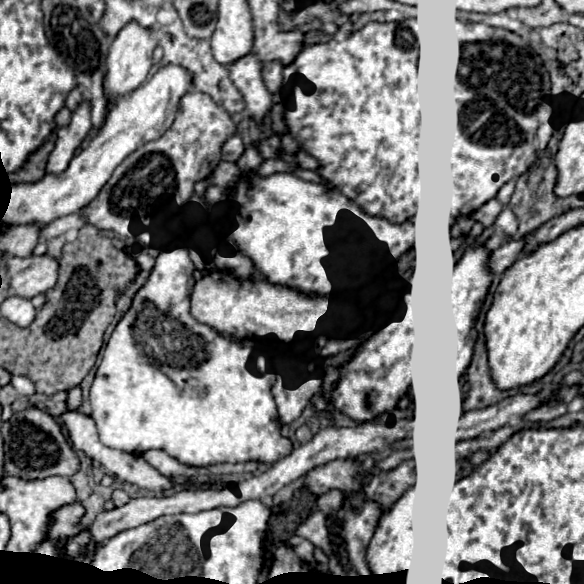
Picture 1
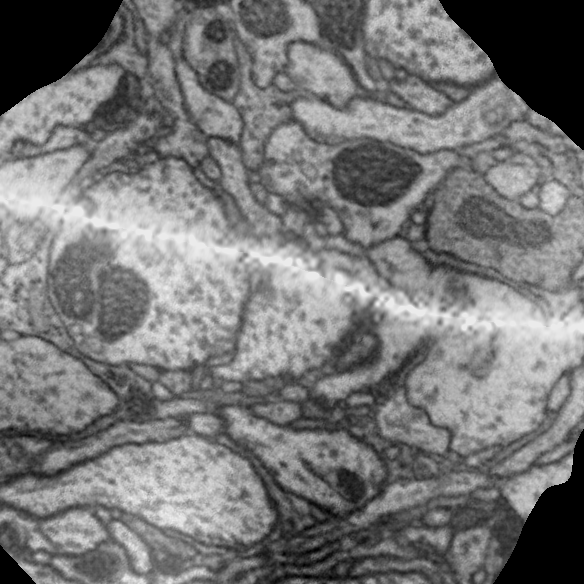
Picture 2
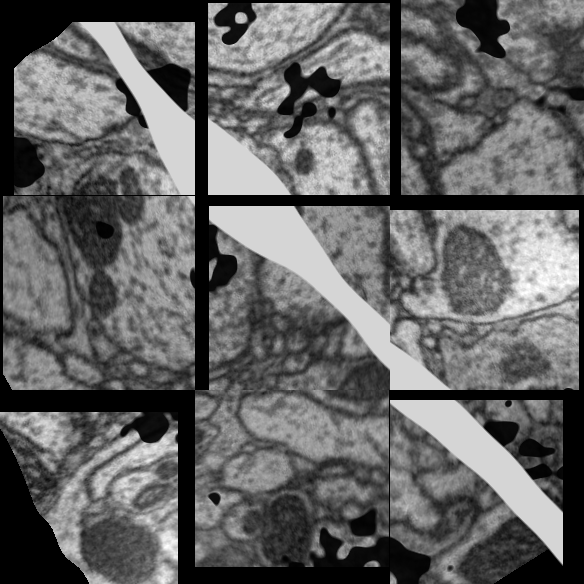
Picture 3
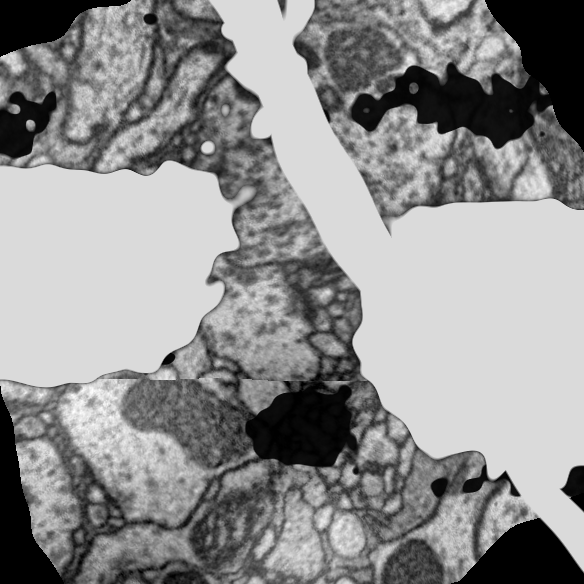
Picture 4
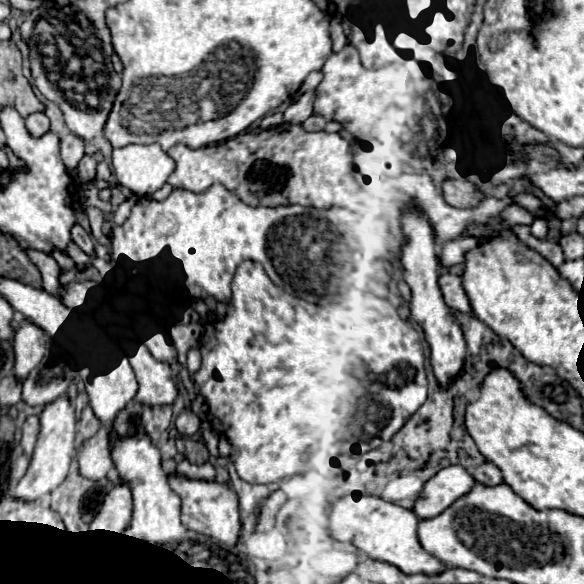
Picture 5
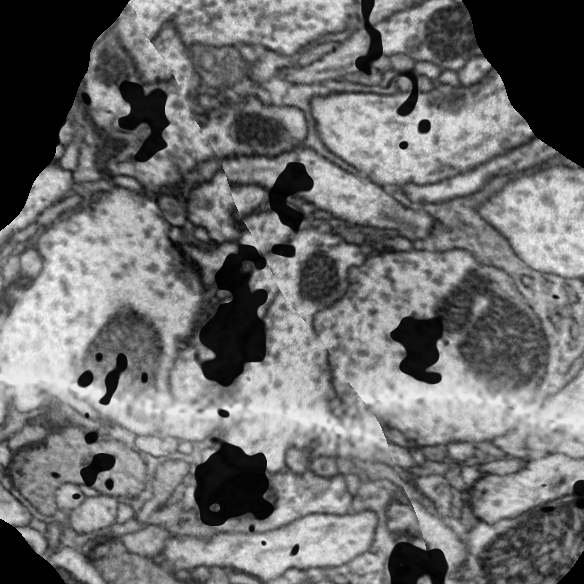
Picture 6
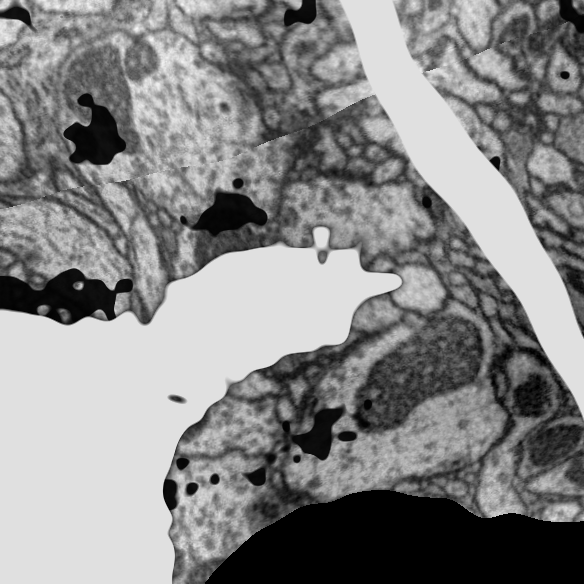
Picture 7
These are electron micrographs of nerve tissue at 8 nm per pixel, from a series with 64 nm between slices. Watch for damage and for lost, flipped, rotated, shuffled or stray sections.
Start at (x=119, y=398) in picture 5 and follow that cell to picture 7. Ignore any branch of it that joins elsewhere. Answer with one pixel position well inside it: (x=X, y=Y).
(x=490, y=64)

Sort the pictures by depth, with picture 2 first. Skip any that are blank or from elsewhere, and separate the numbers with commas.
2, 1, 3, 6, 7, 4, 5

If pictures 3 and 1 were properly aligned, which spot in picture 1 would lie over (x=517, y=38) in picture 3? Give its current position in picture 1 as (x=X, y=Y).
(x=351, y=477)

